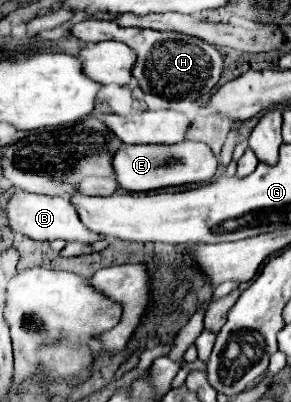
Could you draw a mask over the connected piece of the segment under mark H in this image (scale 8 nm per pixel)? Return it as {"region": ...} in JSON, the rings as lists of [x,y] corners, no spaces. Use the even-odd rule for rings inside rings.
{"region":[[[86,19],[74,25],[72,35],[84,43],[98,43],[106,39],[122,41],[136,53],[136,63],[132,67],[132,77],[138,79],[140,89],[144,93],[158,95],[166,101],[172,99],[188,99],[196,101],[208,95],[220,81],[220,73],[224,67],[224,59],[216,47],[208,45],[204,39],[194,35],[184,35],[176,31],[154,31],[154,29],[138,29],[138,27],[120,27],[114,21]]]}

